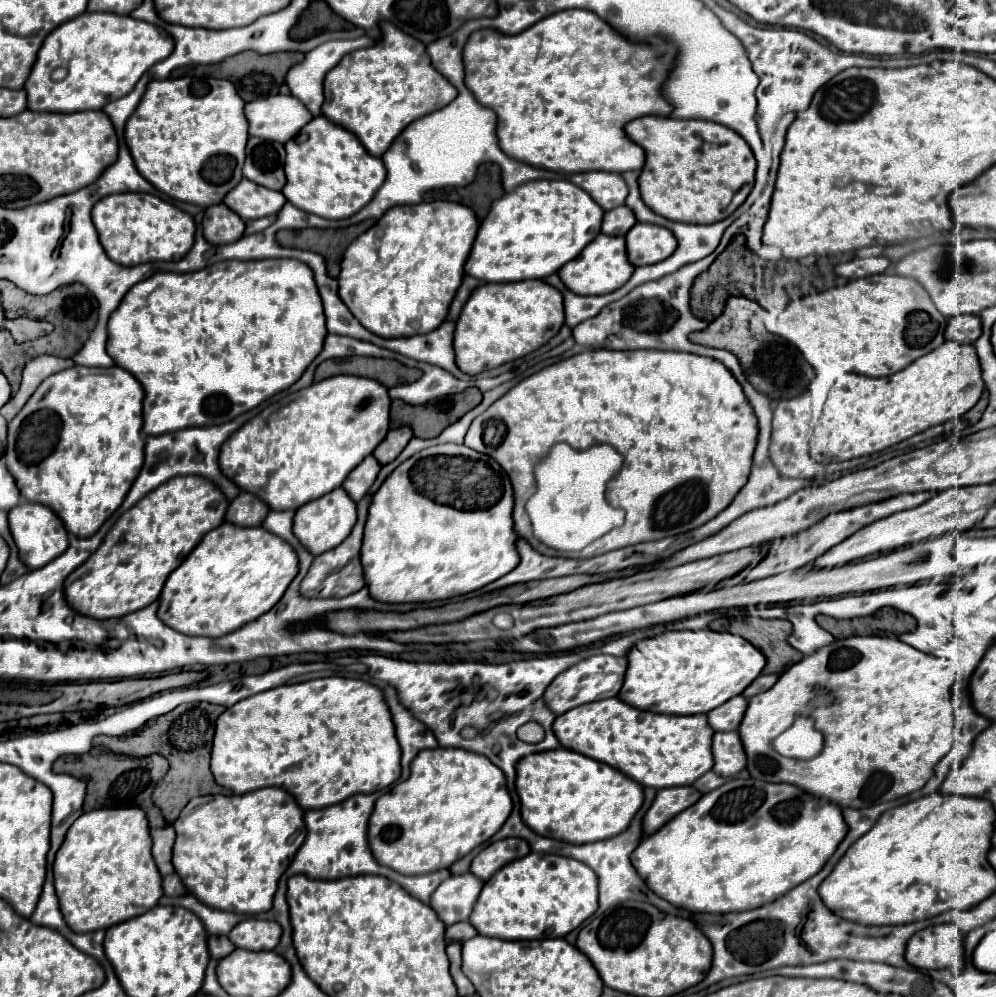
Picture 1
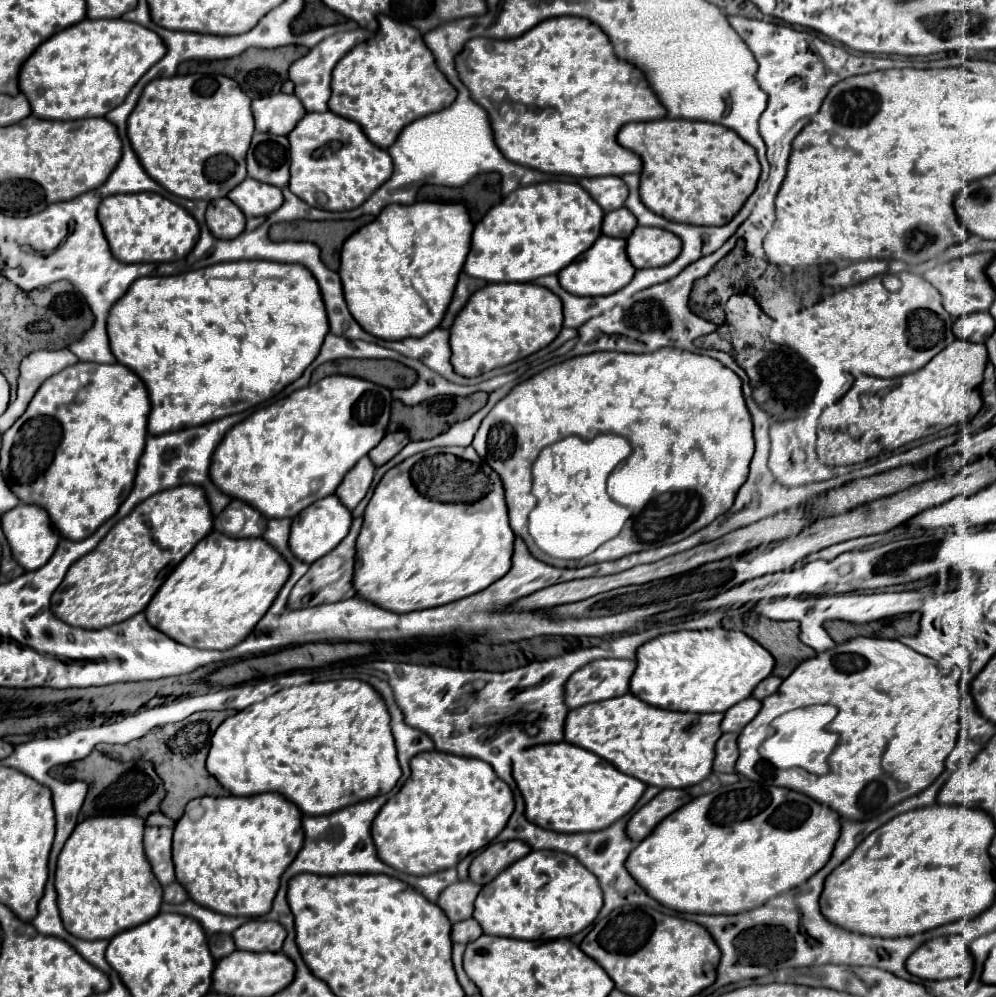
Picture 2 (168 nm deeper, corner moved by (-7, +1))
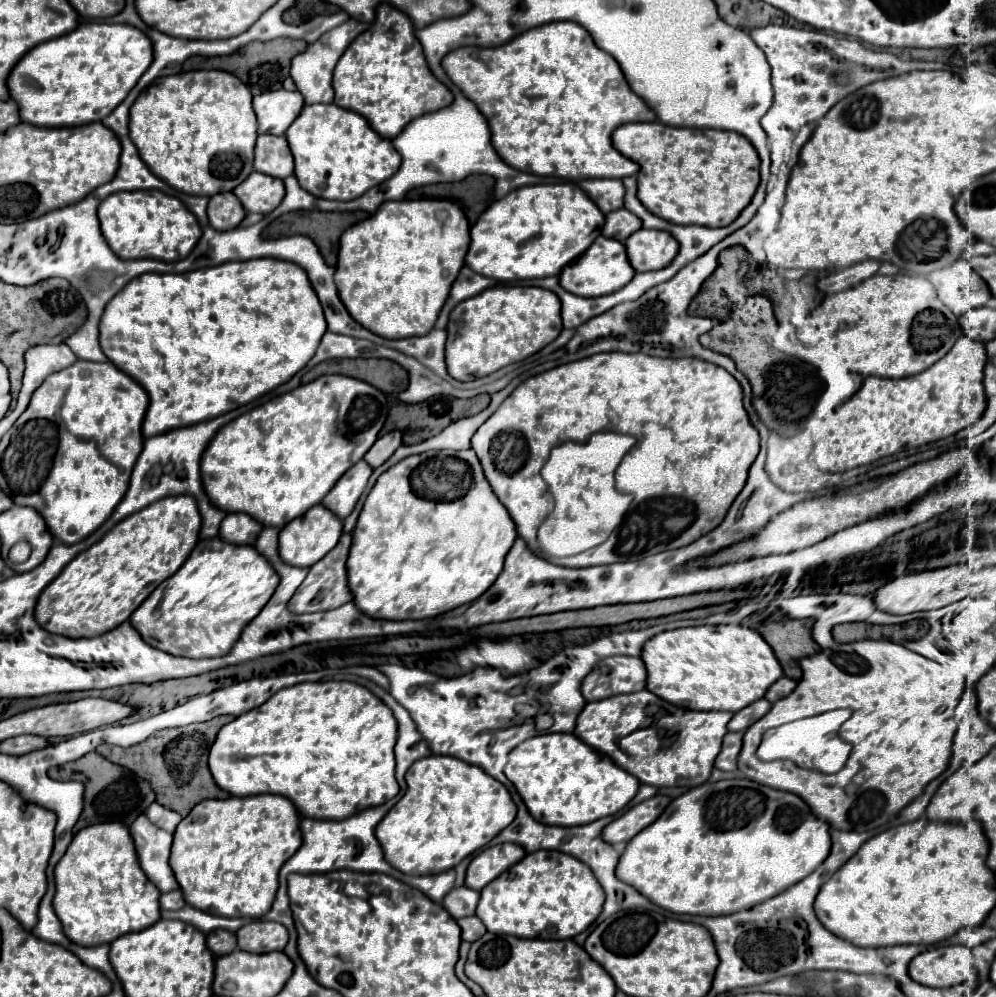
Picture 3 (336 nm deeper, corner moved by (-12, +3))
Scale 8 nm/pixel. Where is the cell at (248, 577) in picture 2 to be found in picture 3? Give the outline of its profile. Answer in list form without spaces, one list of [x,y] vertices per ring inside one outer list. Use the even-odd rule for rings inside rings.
[[[206,538],[196,544],[196,548],[180,566],[180,570],[168,580],[164,580],[138,606],[138,610],[130,616],[130,624],[138,630],[140,636],[144,636],[144,642],[148,642],[152,648],[164,650],[166,654],[184,658],[224,656],[232,650],[250,618],[254,618],[258,610],[264,608],[264,602],[268,602],[268,598],[272,596],[272,590],[276,590],[276,582],[276,572],[264,560],[264,556],[260,558],[260,554],[252,546],[236,546],[220,538]]]

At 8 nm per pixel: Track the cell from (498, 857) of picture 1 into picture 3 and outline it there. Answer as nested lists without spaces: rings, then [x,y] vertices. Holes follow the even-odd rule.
[[[498,844],[482,850],[468,866],[466,886],[480,892],[488,882],[498,878],[504,870],[520,862],[524,856],[526,852],[518,844]]]

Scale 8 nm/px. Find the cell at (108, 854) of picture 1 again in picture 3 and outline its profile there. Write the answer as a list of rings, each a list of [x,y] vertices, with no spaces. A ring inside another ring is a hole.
[[[102,822],[82,828],[64,858],[56,864],[54,876],[54,912],[62,922],[64,934],[78,946],[110,944],[128,932],[144,930],[160,920],[160,892],[142,872],[128,828],[120,822]]]

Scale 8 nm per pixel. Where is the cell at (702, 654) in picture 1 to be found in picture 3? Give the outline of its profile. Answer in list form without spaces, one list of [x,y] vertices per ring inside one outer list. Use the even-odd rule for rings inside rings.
[[[694,626],[656,634],[642,650],[648,670],[646,688],[658,698],[686,710],[738,712],[760,700],[784,676],[780,662],[766,640],[744,626]]]

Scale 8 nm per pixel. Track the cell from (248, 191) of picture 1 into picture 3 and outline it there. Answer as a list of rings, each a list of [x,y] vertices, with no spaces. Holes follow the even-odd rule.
[[[252,172],[248,180],[236,186],[234,194],[238,196],[246,212],[270,214],[284,198],[284,182],[268,174]]]

